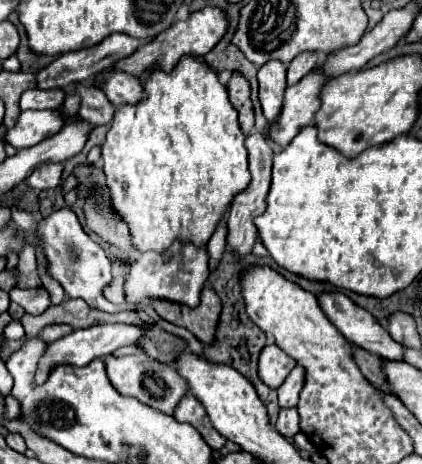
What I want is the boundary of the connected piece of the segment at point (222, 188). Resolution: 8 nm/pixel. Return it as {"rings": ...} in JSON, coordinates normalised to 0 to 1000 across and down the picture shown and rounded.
{"rings":[[[436,123],[408,157],[360,153],[336,170],[351,213],[327,226],[280,231],[265,274],[242,313],[251,403],[261,412],[265,450],[303,481],[313,532],[327,545],[365,541],[389,550],[412,519],[483,532],[512,498],[540,442],[592,394],[588,330],[578,291],[564,269],[564,244],[540,213],[540,196],[521,183],[517,162],[474,127]]]}

